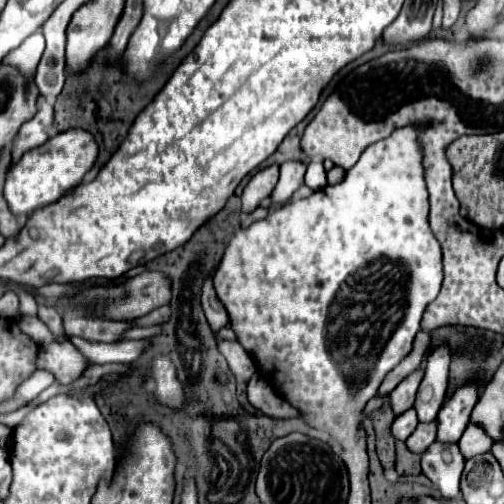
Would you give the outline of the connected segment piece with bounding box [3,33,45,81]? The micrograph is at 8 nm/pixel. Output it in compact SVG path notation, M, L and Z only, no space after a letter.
M33 33L33 35L27 37L17 49L13 49L13 51L5 57L3 63L15 67L25 81L31 81L33 75L35 75L35 69L37 69L37 65L39 65L39 59L41 59L41 55L43 55L43 49L45 49L45 37Z

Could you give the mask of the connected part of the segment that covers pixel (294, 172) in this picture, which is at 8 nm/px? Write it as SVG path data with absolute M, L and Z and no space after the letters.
M297 161L283 163L279 183L271 193L271 203L273 205L287 203L293 197L293 193L303 185L303 175L305 175L305 165L303 163L297 163Z

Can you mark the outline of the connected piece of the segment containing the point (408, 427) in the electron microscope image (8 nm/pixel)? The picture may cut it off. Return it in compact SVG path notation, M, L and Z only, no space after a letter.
M413 409L397 415L395 421L393 421L393 425L391 425L391 435L393 435L393 439L395 439L395 441L405 441L405 439L415 431L417 423L419 423L419 421L417 421Z

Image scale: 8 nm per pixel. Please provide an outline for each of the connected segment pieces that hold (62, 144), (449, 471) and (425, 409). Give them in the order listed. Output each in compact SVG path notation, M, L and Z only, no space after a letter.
M69 129L57 133L45 145L23 153L23 157L7 171L3 185L3 197L9 205L9 211L17 217L27 217L35 209L59 201L67 191L71 191L75 185L81 183L83 175L93 167L97 151L99 147L91 133L83 129Z
M437 441L423 453L421 469L431 479L443 499L459 497L459 479L463 473L463 457L457 445L439 445Z
M435 349L431 361L427 361L425 377L419 385L413 405L421 423L431 423L437 419L437 413L445 399L445 391L447 391L447 349Z

